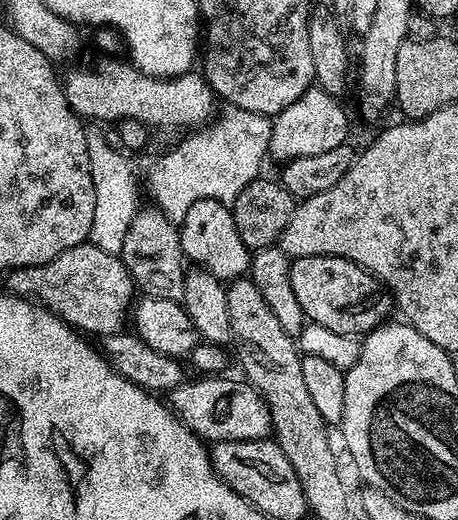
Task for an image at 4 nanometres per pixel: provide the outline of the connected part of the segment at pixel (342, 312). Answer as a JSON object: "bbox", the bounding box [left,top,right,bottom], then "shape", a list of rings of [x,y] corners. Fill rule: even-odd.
{"bbox":[290,255,382,337],"shape":[[[315,255],[292,259],[290,286],[294,289],[298,305],[302,307],[305,320],[326,325],[326,329],[334,329],[334,333],[363,337],[375,327],[379,327],[382,322],[382,316],[378,312],[364,311],[376,299],[376,276],[346,257]]]}

